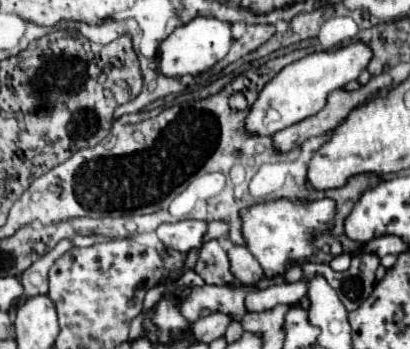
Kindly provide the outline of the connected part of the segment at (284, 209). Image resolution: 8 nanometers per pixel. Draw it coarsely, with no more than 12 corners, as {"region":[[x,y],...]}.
{"region":[[276,199],[240,211],[266,277],[316,253],[334,199]]}

